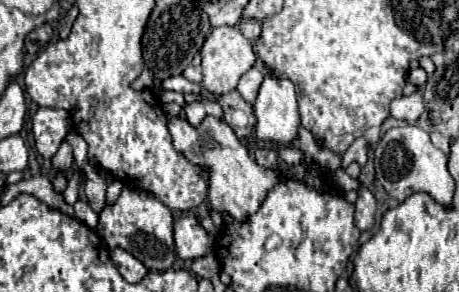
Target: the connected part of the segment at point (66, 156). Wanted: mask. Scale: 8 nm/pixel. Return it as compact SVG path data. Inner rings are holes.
M62 142L60 148L58 148L58 152L56 152L54 158L52 158L52 166L54 166L54 170L58 170L58 172L68 172L72 164L74 164L72 148L70 148L68 142Z

